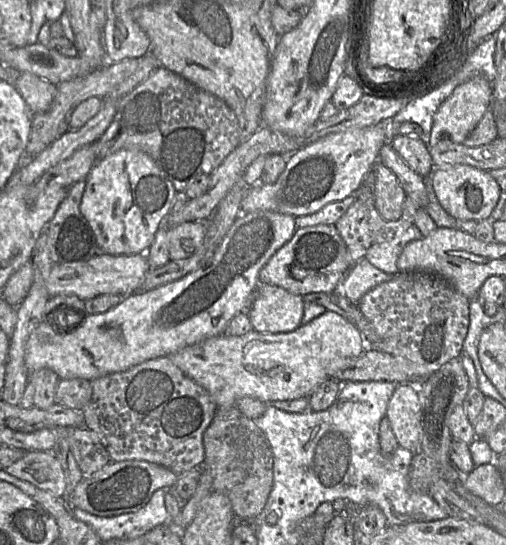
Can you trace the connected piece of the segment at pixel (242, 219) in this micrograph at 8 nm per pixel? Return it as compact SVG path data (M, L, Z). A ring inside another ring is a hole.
M266 210L243 213L233 222L205 264L183 278L123 297L117 306L104 313L88 314L83 323L71 332L60 333L48 322L43 321L26 343L25 365L28 370L28 383L19 406L24 409L34 406L34 386L29 381L29 375L40 369L50 369L60 379L82 378L93 381L111 373L126 371L150 359L170 357L185 347L227 333L230 320L238 313L248 312L260 285L260 271L293 237L297 228L296 217L291 215Z

